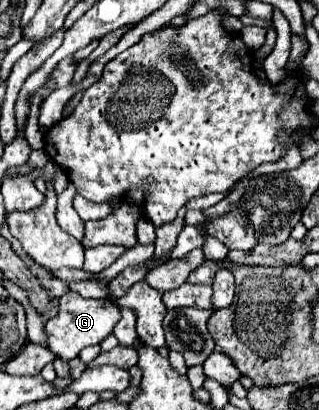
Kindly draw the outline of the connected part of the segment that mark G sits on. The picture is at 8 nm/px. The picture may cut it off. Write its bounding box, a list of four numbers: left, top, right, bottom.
[45,291,121,361]

